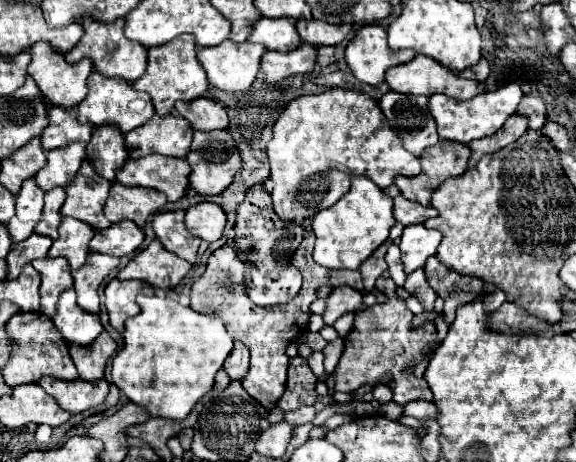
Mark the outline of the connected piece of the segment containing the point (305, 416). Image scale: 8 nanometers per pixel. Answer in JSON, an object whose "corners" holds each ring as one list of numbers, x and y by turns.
{"corners":[[300,407,294,413,284,413,284,419,290,421,290,425,302,425,302,423,310,423,316,415,316,409,310,407]]}

